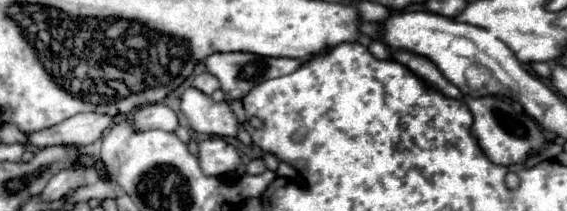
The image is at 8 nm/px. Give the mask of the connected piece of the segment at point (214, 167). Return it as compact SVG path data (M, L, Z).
M214 136L198 142L198 162L206 176L222 176L236 170L240 158L232 144Z

